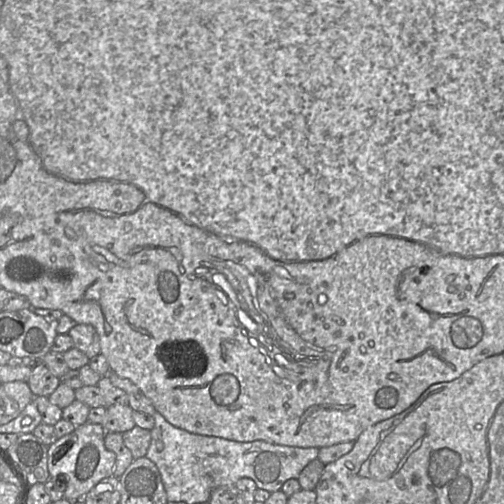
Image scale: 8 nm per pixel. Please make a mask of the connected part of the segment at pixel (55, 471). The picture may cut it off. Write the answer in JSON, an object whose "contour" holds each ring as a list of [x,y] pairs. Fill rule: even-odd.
{"contour":[[[87,422],[48,446],[49,477],[60,482],[64,497],[69,502],[83,500],[95,485],[113,475],[116,457],[104,445],[105,433],[101,424]]]}

